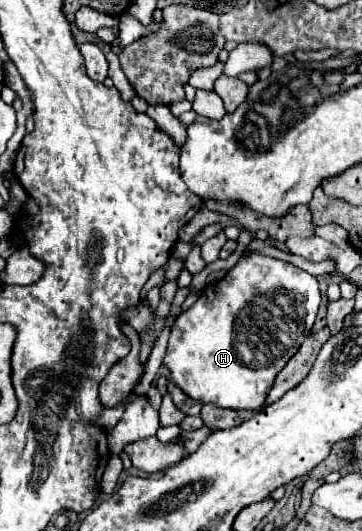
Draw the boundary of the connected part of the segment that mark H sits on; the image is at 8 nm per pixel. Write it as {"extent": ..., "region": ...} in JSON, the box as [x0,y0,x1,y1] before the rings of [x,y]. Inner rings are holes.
{"extent":[159,252,321,412],"region":[[[253,252],[249,256],[241,256],[239,262],[227,272],[223,282],[219,280],[211,286],[211,292],[213,294],[207,294],[207,288],[203,288],[199,300],[189,310],[177,316],[171,328],[171,338],[167,344],[163,366],[159,368],[159,376],[171,378],[187,396],[203,404],[213,402],[223,408],[259,412],[265,406],[267,392],[271,390],[275,376],[301,348],[303,340],[313,328],[321,302],[317,278],[293,266],[291,262]]]}

